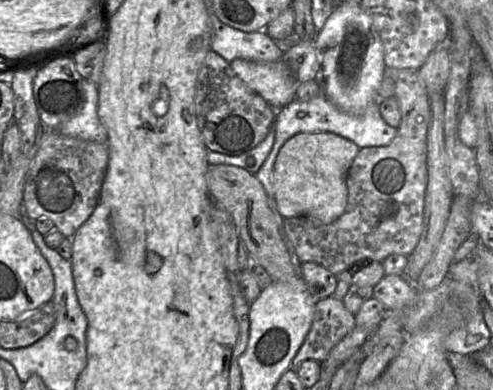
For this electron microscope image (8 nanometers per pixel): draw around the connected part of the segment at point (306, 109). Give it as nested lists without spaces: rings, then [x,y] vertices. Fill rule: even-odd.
[[[321,87],[321,92],[319,95],[316,97],[308,100],[308,101],[299,101],[297,99],[294,99],[291,103],[288,105],[280,108],[277,110],[276,115],[275,115],[275,122],[274,122],[274,129],[275,129],[275,140],[273,147],[267,156],[265,162],[262,164],[258,172],[255,174],[258,178],[258,180],[262,183],[266,194],[267,194],[267,199],[268,199],[268,205],[270,209],[272,210],[278,230],[281,234],[281,236],[284,238],[284,227],[283,227],[283,220],[284,218],[280,215],[278,209],[277,209],[277,204],[275,200],[275,193],[274,193],[274,187],[273,187],[273,172],[274,172],[274,164],[276,157],[278,155],[279,150],[287,141],[289,138],[292,136],[298,134],[298,133],[304,133],[304,132],[331,132],[335,133],[337,135],[340,135],[353,143],[355,143],[359,148],[363,147],[371,147],[371,146],[386,146],[391,143],[391,141],[395,138],[397,135],[398,129],[391,127],[388,125],[385,120],[383,119],[380,109],[379,109],[379,103],[377,101],[371,102],[361,115],[351,115],[343,112],[340,110],[338,107],[336,107],[334,104],[332,104],[325,94],[322,92],[322,87]]]

